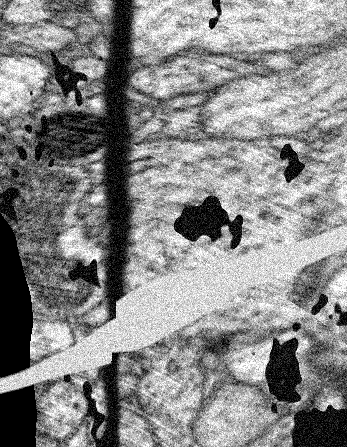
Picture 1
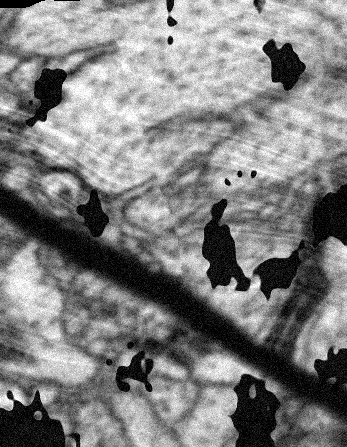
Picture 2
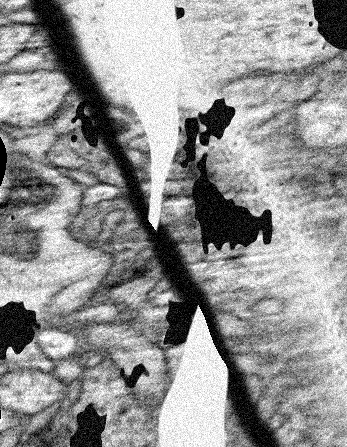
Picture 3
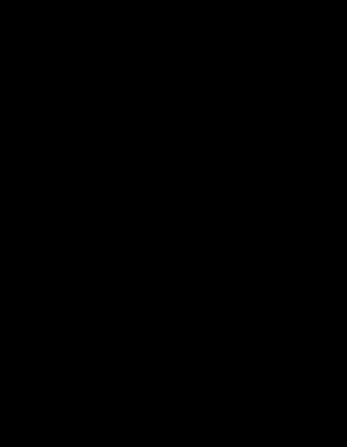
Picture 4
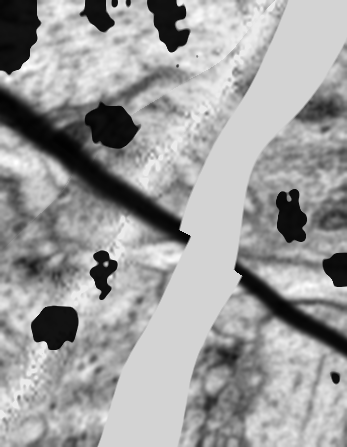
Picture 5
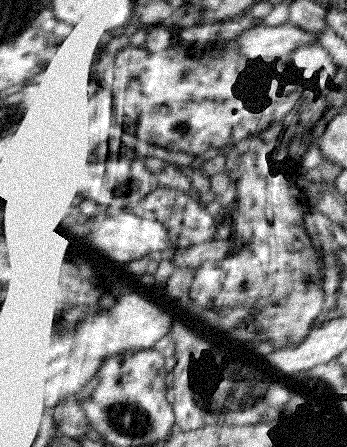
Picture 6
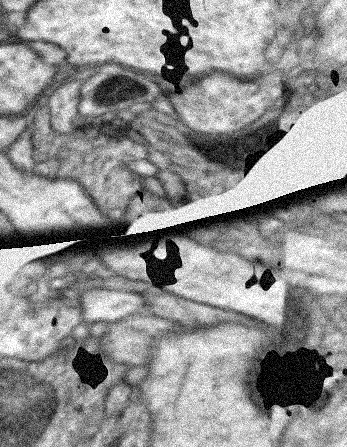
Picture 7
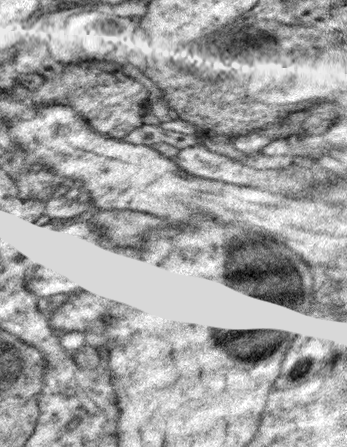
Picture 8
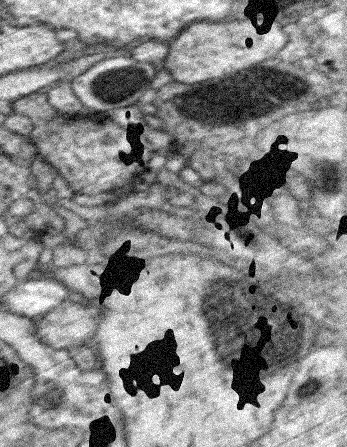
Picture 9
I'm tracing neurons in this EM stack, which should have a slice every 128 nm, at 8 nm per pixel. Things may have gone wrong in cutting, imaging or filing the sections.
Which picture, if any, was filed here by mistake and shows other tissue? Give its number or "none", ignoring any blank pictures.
6

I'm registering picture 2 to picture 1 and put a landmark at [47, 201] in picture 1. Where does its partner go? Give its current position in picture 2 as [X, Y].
[9, 244]

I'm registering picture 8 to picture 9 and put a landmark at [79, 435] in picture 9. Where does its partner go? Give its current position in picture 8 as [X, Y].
[78, 416]

